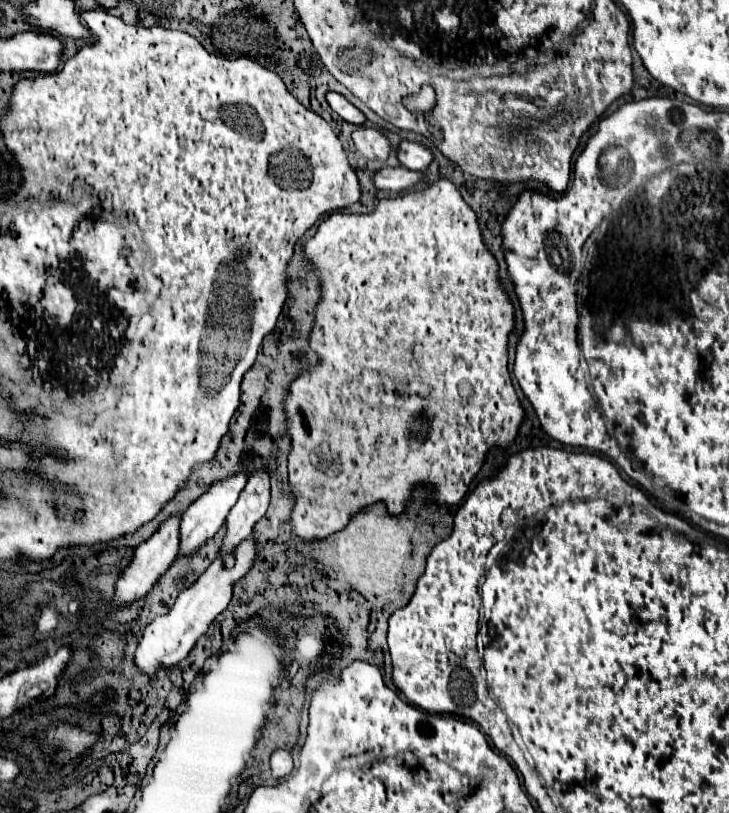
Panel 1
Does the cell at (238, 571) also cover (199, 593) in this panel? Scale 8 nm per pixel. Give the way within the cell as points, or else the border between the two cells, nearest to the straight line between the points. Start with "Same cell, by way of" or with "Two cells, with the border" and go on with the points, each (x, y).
Same cell, by way of (218, 586)

